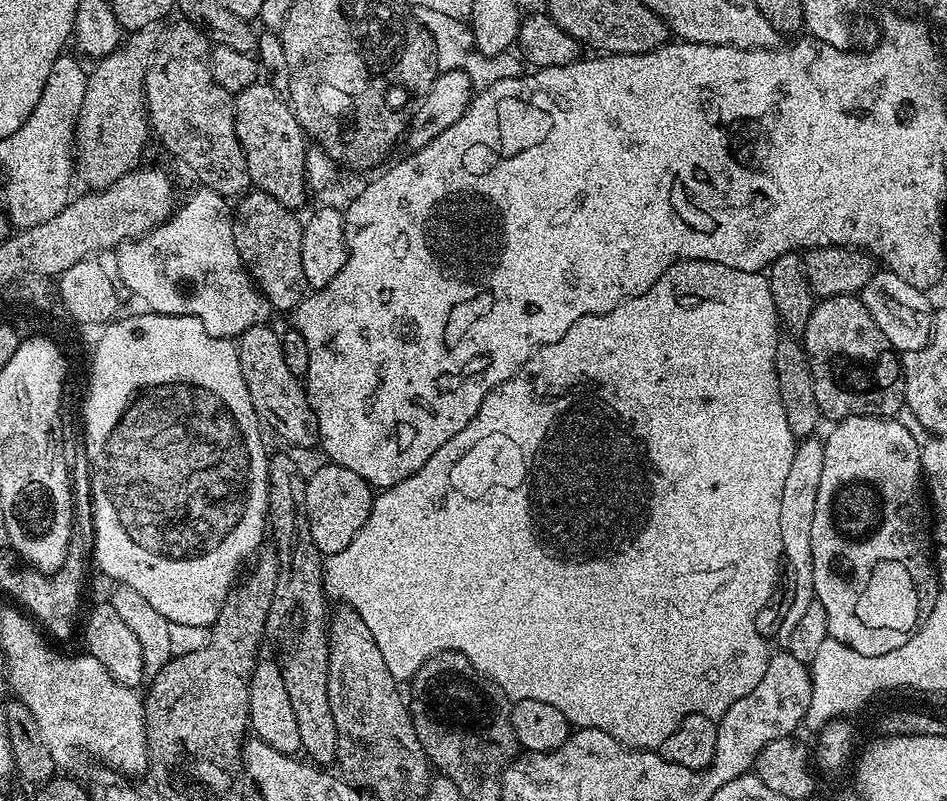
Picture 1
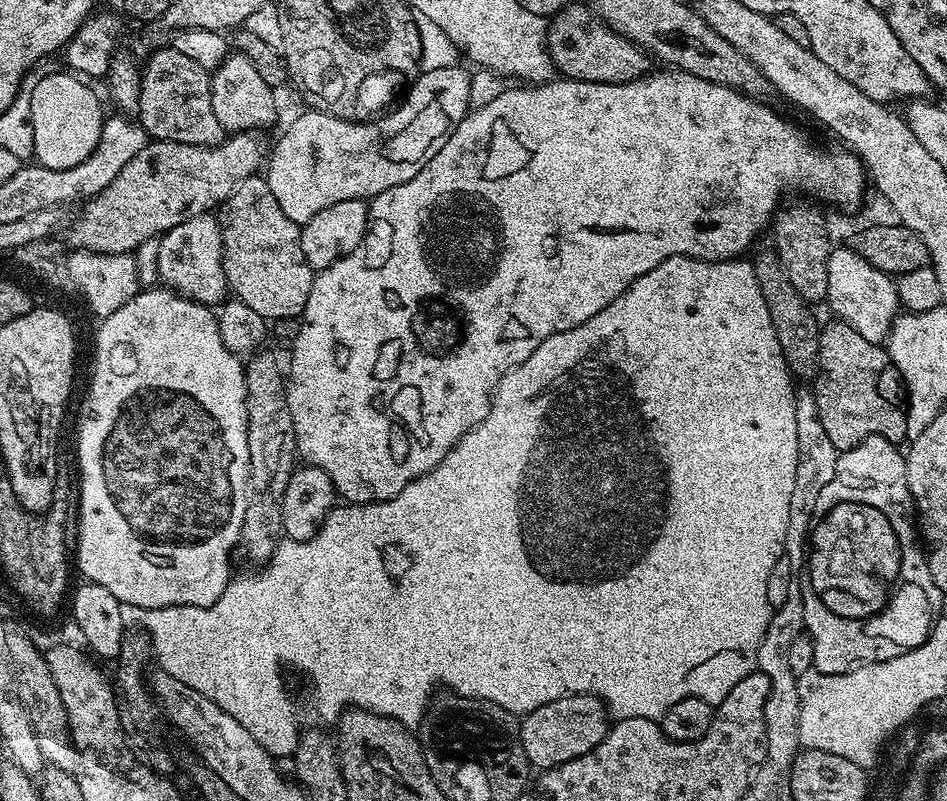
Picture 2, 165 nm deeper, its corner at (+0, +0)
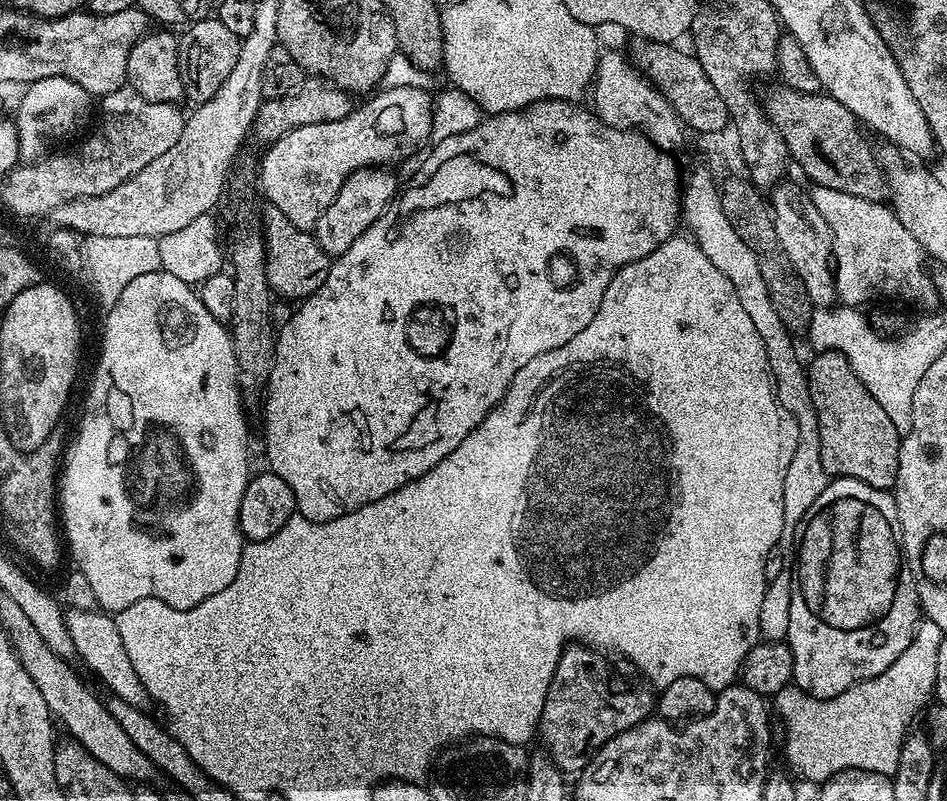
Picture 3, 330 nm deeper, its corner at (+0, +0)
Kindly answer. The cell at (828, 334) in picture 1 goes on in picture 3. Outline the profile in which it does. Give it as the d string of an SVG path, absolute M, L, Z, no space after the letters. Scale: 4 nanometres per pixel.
M816 352L811 364L807 365L810 398L814 402L814 410L818 418L818 438L820 439L820 453L822 466L830 478L845 476L858 478L875 488L892 490L896 487L898 478L898 454L902 433L890 422L886 415L884 404L874 402L873 392L862 386L861 376L854 374L853 361L847 360L841 352Z

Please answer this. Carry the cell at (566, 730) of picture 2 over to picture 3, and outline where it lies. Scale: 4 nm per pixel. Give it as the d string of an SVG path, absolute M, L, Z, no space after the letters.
M571 643L558 658L538 725L547 755L565 774L579 774L618 734L638 726L654 712L654 692L643 679L619 672L603 651Z

